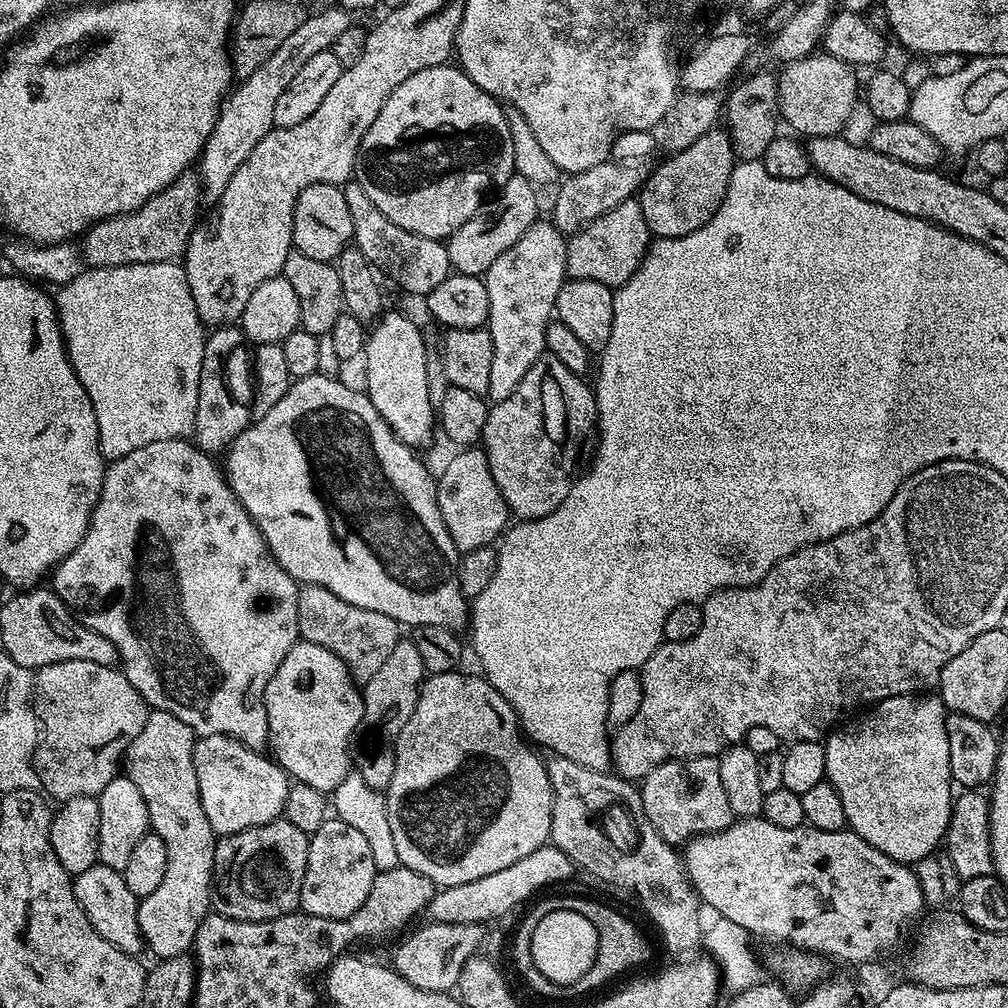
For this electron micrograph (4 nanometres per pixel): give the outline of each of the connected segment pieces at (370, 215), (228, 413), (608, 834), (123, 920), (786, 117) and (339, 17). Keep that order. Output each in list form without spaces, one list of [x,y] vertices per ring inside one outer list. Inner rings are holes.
[[[355,182],[343,185],[346,206],[350,210],[352,223],[352,239],[354,247],[369,261],[381,277],[389,276],[401,289],[401,293],[427,296],[434,286],[446,282],[452,272],[452,263],[448,257],[448,246],[443,240],[422,238],[418,234],[410,234],[410,230],[402,230],[402,226],[394,226],[370,197],[362,186]]]
[[[216,326],[207,333],[204,341],[202,374],[198,382],[198,414],[194,414],[194,443],[196,447],[209,454],[223,453],[248,429],[250,408],[247,403],[232,397],[228,380],[224,377],[224,367],[228,359],[245,343],[244,332],[239,326]]]
[[[555,754],[545,759],[544,765],[552,787],[551,847],[562,850],[562,854],[566,854],[579,871],[581,868],[582,871],[589,872],[616,888],[629,888],[630,891],[637,892],[649,918],[656,923],[656,928],[670,951],[688,954],[699,949],[702,944],[702,901],[688,880],[688,874],[677,851],[665,843],[658,830],[654,830],[650,818],[646,818],[639,787],[633,781],[617,776],[615,771],[590,770],[590,766],[578,766],[578,762],[570,762],[570,758]]]
[[[96,863],[90,866],[90,870],[82,870],[72,881],[74,898],[78,898],[78,906],[90,918],[90,926],[110,942],[110,946],[118,946],[126,954],[139,957],[140,951],[145,951],[146,945],[142,938],[142,930],[138,926],[138,906],[140,900],[134,894],[130,894],[130,886],[126,886],[124,873],[118,870],[110,870],[110,866]]]
[[[825,52],[791,60],[783,68],[777,75],[776,84],[783,123],[804,138],[839,135],[860,94],[860,82],[856,80],[855,69]]]
[[[339,6],[328,8],[325,12],[320,12],[317,16],[305,15],[302,26],[254,70],[254,74],[243,77],[231,89],[230,95],[225,99],[221,109],[220,117],[216,119],[214,130],[210,138],[204,144],[204,150],[200,154],[198,161],[198,179],[202,185],[202,196],[205,201],[219,201],[220,195],[226,190],[230,178],[234,178],[234,170],[250,158],[250,150],[266,138],[266,134],[274,127],[274,105],[278,98],[286,91],[286,86],[290,86],[290,81],[298,75],[298,70],[314,58],[314,54],[322,54],[329,51],[334,42],[342,35],[342,30],[353,27],[354,20],[351,20],[349,13]]]

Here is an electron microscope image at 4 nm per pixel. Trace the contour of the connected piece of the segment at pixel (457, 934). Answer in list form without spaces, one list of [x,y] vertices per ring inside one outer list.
[[[424,922],[421,928],[415,928],[413,927],[403,937],[405,940],[397,946],[396,953],[392,960],[390,959],[391,967],[395,968],[396,973],[406,982],[410,982],[410,986],[416,986],[418,990],[451,993],[462,974],[462,966],[466,966],[468,959],[481,951],[480,943],[484,940],[485,929],[479,924],[450,922]]]

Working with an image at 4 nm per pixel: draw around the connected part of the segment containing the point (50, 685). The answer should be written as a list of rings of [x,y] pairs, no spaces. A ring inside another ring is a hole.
[[[63,660],[57,664],[51,664],[45,668],[41,668],[35,673],[34,711],[40,726],[40,742],[36,745],[36,755],[34,757],[36,773],[40,779],[40,788],[53,801],[56,799],[56,802],[63,802],[70,798],[82,798],[83,796],[97,797],[102,790],[106,790],[109,782],[117,776],[118,769],[121,767],[124,758],[124,753],[127,752],[130,742],[134,742],[134,738],[138,738],[138,730],[142,730],[142,726],[146,726],[146,718],[150,709],[148,703],[142,698],[142,694],[138,694],[138,690],[134,690],[134,686],[130,686],[130,682],[125,678],[123,671],[119,667],[98,666],[98,662],[86,662],[85,660]]]

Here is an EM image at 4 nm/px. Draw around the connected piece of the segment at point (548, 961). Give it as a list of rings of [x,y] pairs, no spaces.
[[[573,910],[545,911],[540,921],[533,923],[532,966],[550,982],[575,986],[592,969],[598,954],[598,930],[593,922]]]

